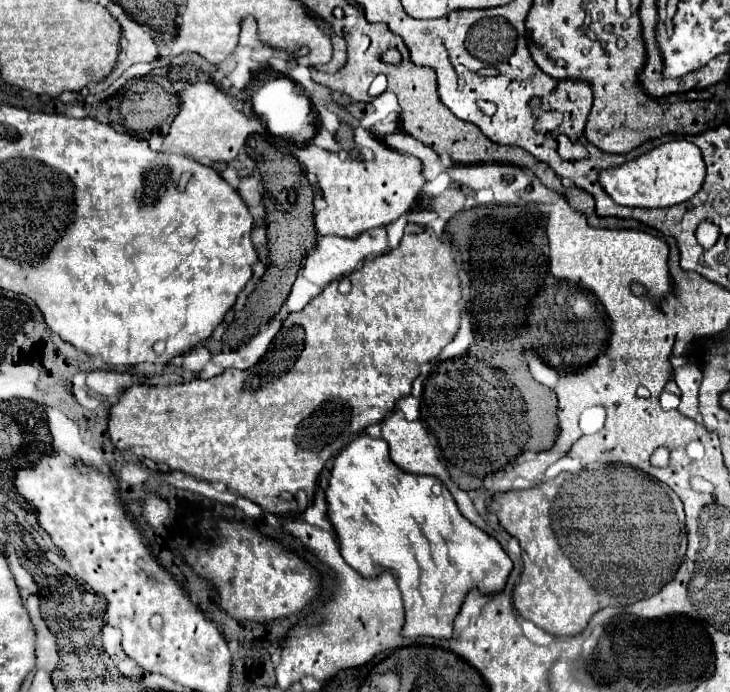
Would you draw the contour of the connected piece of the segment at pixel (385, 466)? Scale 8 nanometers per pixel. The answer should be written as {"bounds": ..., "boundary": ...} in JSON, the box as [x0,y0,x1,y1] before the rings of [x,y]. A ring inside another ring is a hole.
{"bounds":[328,436,514,640],"boundary":[[[360,436],[342,448],[336,456],[328,484],[328,516],[338,534],[342,558],[366,578],[390,572],[398,582],[406,608],[402,636],[432,636],[450,640],[454,636],[454,618],[470,590],[480,590],[486,596],[496,596],[504,590],[514,566],[502,546],[460,514],[446,488],[442,488],[440,494],[434,494],[436,478],[402,472],[390,460],[388,444],[382,438],[372,440],[368,436]]]}

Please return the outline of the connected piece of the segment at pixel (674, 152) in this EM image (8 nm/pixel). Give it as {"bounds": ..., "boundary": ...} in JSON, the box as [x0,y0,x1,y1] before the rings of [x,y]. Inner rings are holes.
{"bounds":[598,140,706,208],"boundary":[[[672,140],[648,150],[632,162],[600,170],[598,182],[620,206],[668,208],[692,198],[702,188],[704,176],[706,164],[702,162],[700,148],[688,140]]]}

